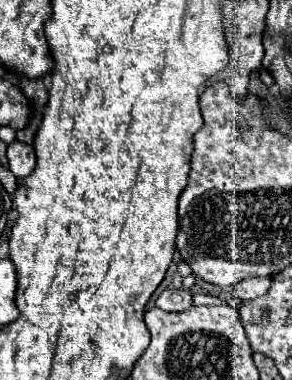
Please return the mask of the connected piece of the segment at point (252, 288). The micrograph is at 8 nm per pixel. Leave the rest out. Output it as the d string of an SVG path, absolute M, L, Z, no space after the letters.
M246 278L246 282L238 282L234 286L234 296L238 296L244 302L264 296L268 288L270 288L270 278Z

